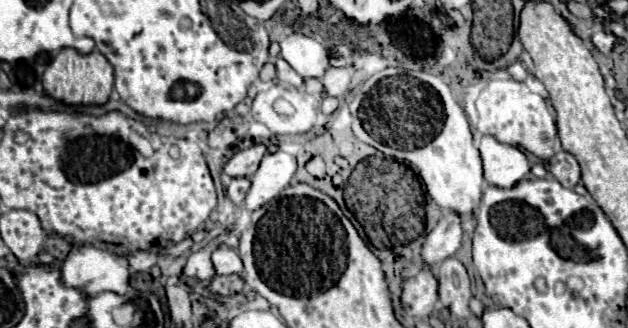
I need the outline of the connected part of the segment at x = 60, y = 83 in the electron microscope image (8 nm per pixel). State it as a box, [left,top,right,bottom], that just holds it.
[42,47,114,105]

